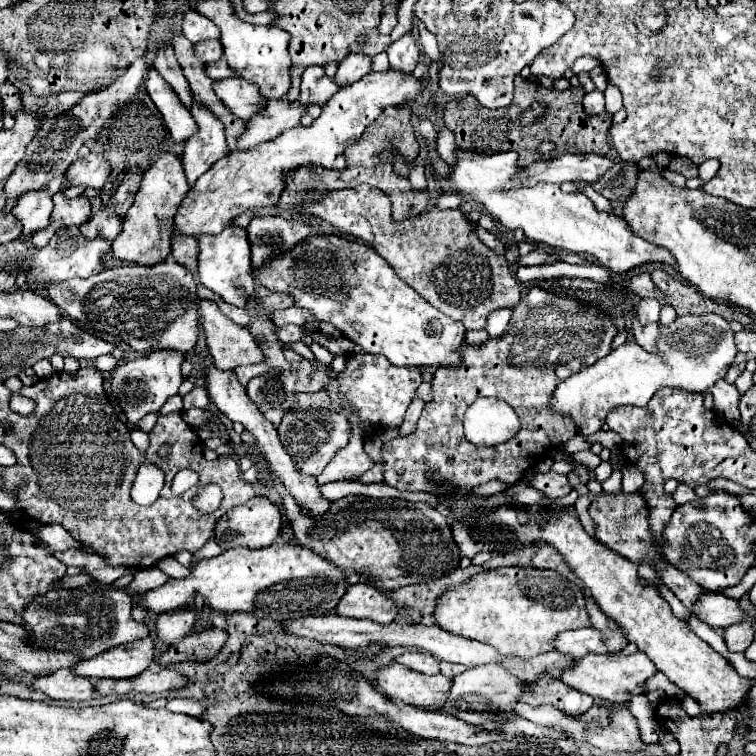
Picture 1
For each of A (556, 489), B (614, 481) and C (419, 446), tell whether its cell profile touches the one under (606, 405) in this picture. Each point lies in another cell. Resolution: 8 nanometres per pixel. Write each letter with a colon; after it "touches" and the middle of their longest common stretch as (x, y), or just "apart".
A: apart
B: apart
C: touches (561, 381)

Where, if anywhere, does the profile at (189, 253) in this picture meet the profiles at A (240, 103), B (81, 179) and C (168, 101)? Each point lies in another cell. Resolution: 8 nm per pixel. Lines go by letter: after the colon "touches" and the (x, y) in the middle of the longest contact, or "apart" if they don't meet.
A: apart
B: apart
C: apart

